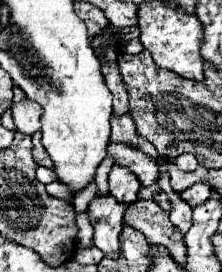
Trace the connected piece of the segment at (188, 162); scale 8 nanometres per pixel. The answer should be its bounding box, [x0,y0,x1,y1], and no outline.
[171,153,197,169]

